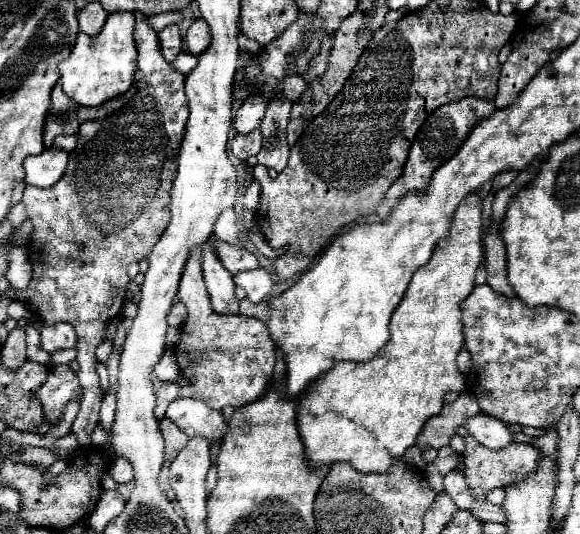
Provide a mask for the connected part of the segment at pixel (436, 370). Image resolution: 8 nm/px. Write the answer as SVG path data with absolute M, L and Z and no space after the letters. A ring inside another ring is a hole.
M477 191L467 195L457 207L453 215L455 229L447 239L437 243L431 261L415 271L405 297L391 317L391 339L385 343L379 355L371 363L337 363L327 375L315 379L315 385L311 383L303 391L297 405L297 427L311 469L319 469L335 461L347 461L359 473L389 471L391 463L401 459L405 451L415 445L425 421L441 413L443 395L449 391L465 391L465 375L457 369L455 357L463 347L461 301L471 295L475 287L475 271L483 263L481 211L483 207Z

